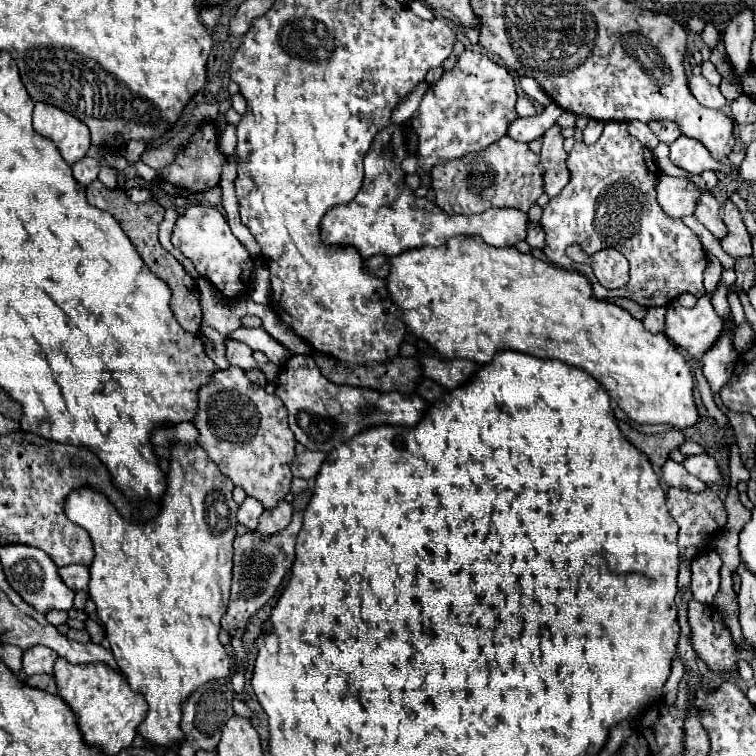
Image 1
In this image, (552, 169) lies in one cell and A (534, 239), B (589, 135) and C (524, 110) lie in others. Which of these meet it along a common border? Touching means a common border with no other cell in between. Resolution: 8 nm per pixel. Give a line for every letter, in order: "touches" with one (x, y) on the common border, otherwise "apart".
A: apart
B: apart
C: apart

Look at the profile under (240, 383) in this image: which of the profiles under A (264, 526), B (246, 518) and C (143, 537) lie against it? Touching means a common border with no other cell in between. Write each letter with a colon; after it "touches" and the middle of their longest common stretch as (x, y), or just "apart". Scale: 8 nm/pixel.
A: touches (275, 506)
B: touches (258, 501)
C: touches (216, 464)

